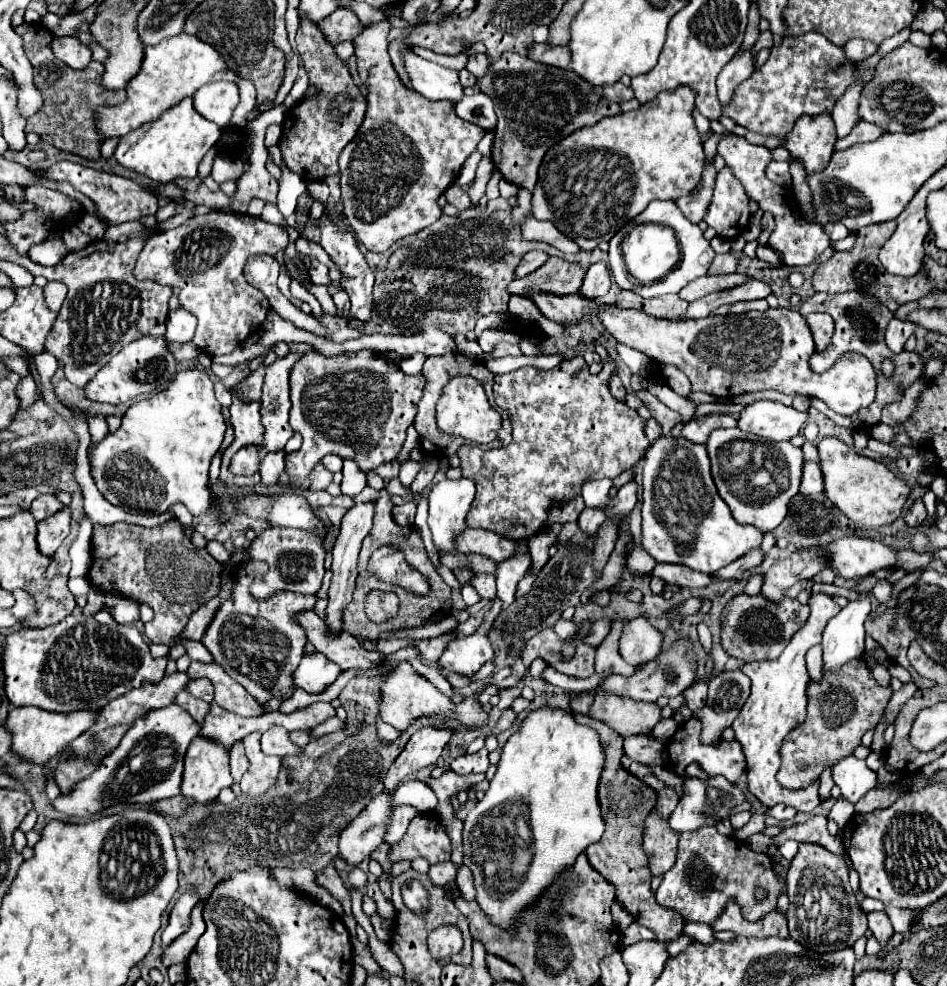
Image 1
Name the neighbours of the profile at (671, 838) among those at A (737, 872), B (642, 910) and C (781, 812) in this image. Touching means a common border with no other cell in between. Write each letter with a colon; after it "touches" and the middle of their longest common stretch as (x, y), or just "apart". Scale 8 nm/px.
A: touches (676, 855)
B: touches (643, 841)
C: apart

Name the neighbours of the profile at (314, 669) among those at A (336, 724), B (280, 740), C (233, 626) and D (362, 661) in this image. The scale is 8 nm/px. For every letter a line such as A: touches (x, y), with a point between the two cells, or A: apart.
A: apart
B: apart
C: touches (293, 672)
D: touches (330, 659)

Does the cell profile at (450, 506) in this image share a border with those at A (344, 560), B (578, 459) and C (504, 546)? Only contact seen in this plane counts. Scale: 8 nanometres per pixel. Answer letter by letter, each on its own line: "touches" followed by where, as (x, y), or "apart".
A: apart
B: touches (472, 503)
C: touches (459, 536)

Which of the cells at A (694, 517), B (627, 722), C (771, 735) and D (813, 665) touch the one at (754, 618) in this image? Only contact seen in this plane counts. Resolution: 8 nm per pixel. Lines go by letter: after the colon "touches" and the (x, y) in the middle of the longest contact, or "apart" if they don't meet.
A: apart
B: apart
C: touches (787, 643)
D: apart

